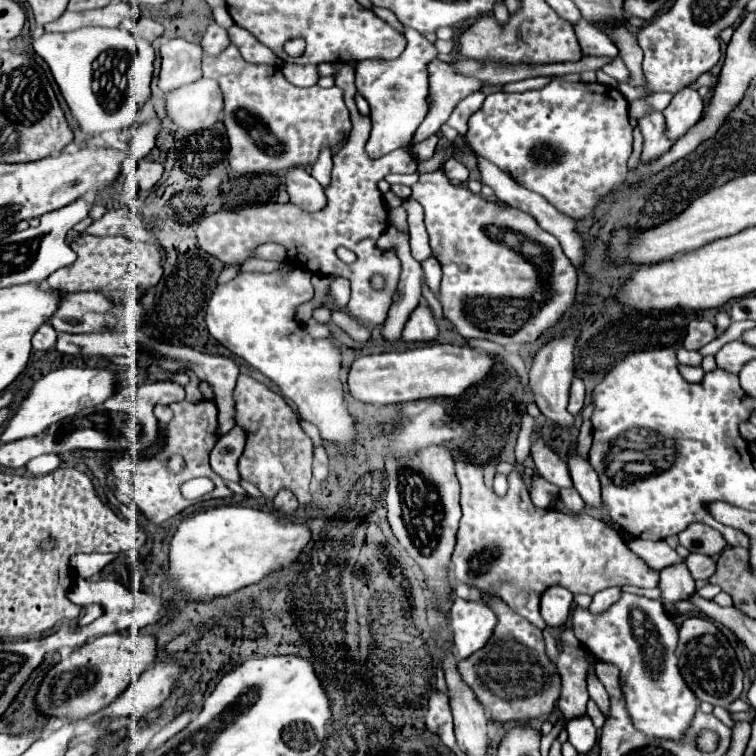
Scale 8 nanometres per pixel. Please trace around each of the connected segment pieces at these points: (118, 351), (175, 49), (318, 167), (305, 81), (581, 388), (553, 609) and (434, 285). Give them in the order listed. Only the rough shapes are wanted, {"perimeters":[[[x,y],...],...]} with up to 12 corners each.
{"perimeters":[[[59,333],[65,355],[127,355],[127,333]],[[185,39],[161,45],[163,93],[201,77],[203,47]],[[323,149],[311,175],[327,187],[331,181],[331,149]],[[283,65],[283,75],[297,87],[319,81],[315,65]],[[579,377],[571,383],[569,413],[577,415],[585,403],[585,385]],[[549,587],[541,597],[541,617],[561,629],[569,619],[571,591]],[[429,257],[423,265],[425,285],[439,293],[441,267],[435,257]]]}

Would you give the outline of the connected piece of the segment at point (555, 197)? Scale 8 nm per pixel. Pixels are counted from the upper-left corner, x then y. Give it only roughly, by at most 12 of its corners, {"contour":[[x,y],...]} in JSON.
{"contour":[[493,91],[467,141],[563,215],[627,177],[627,99]]}

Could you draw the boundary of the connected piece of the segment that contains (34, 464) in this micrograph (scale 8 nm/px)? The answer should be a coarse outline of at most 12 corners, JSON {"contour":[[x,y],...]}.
{"contour":[[57,455],[31,459],[25,469],[31,475],[55,471],[63,461]]}

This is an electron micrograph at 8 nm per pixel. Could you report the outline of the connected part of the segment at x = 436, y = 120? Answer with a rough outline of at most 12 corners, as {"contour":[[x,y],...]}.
{"contour":[[449,63],[429,65],[431,111],[412,144],[439,131],[461,99],[481,89]]}

